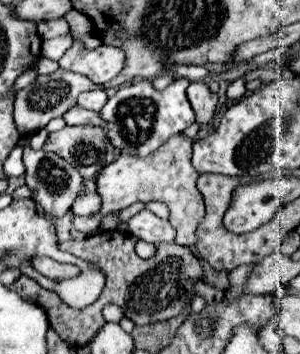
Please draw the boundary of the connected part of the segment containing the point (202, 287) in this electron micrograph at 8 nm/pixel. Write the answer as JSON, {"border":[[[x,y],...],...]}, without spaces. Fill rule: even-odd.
{"border":[[[201,280],[196,281],[194,285],[196,292],[205,299],[207,305],[217,304],[219,299],[224,298],[224,291],[208,286]]]}

